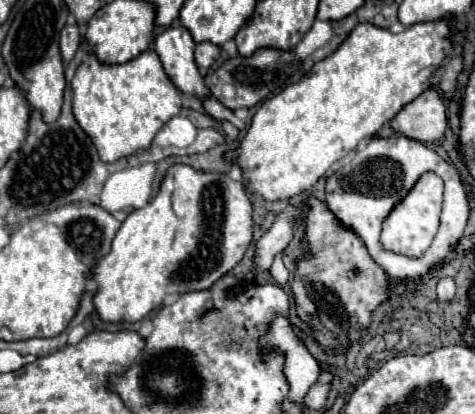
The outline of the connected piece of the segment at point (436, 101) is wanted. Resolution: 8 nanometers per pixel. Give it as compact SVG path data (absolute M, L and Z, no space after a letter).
M434 89L410 101L390 121L392 129L418 143L432 143L444 135L446 107Z

